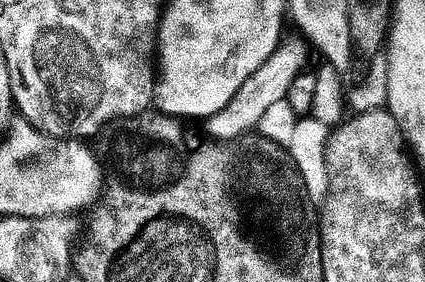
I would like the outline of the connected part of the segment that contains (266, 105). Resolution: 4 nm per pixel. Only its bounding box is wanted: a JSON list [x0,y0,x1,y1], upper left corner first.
[206,37,310,142]

